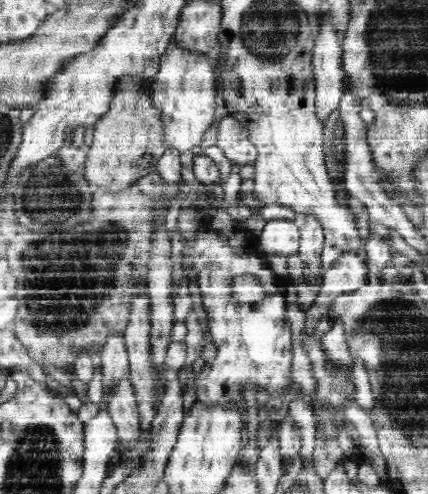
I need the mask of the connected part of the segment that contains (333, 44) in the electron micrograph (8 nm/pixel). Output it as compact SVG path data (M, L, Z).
M323 19L323 26L315 39L312 63L316 97L315 115L318 123L323 126L327 123L329 115L340 107L343 85L342 40L334 29L329 29L325 25L326 20Z

